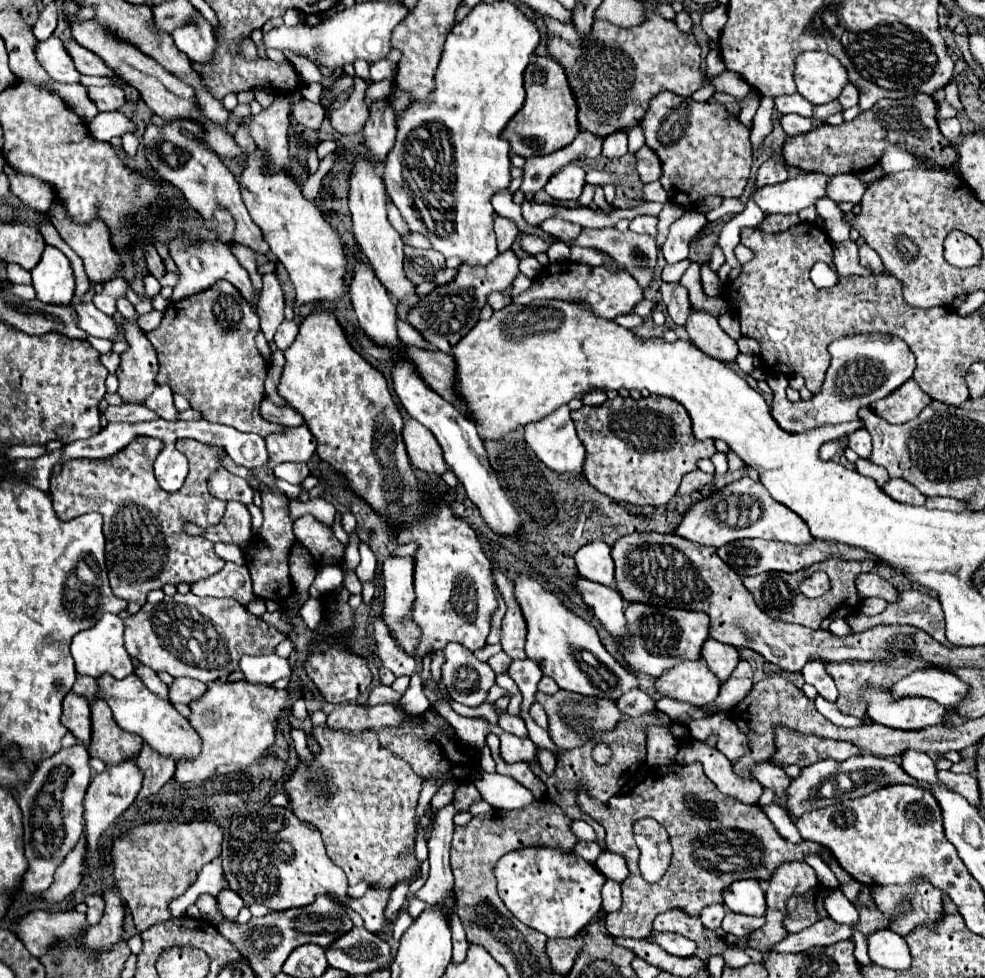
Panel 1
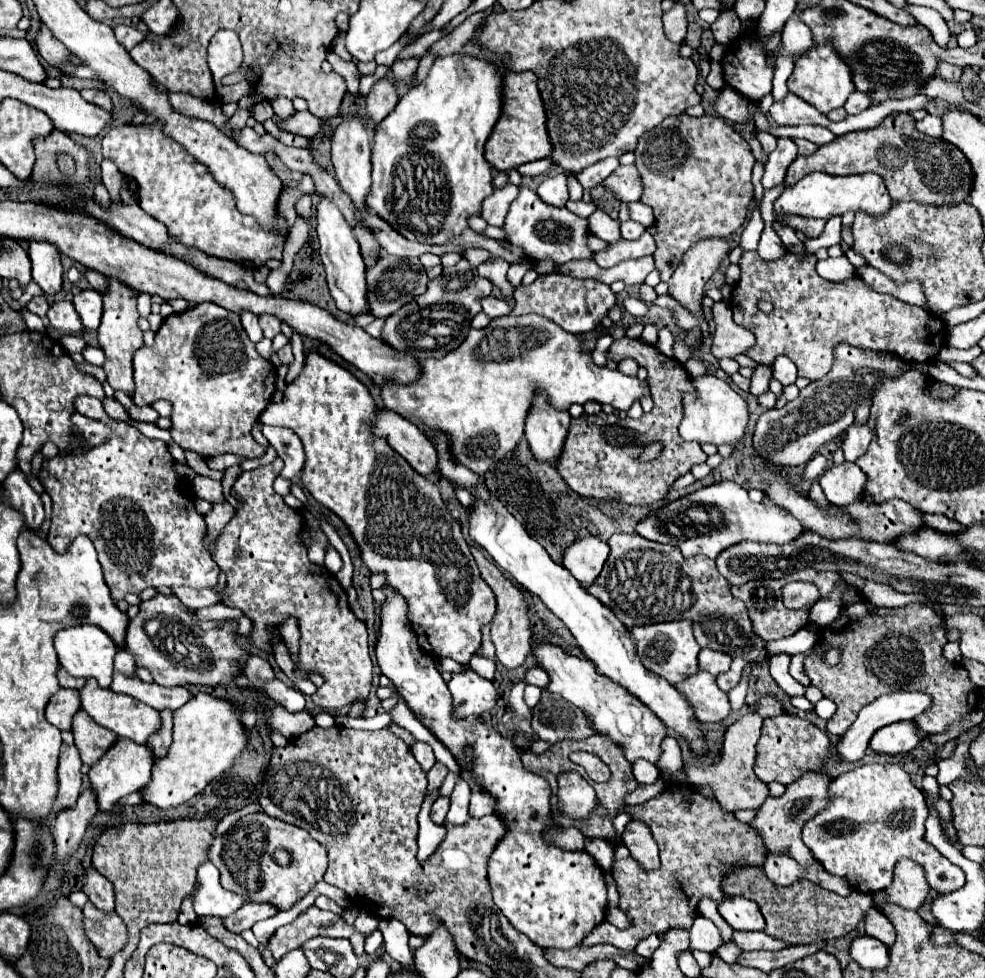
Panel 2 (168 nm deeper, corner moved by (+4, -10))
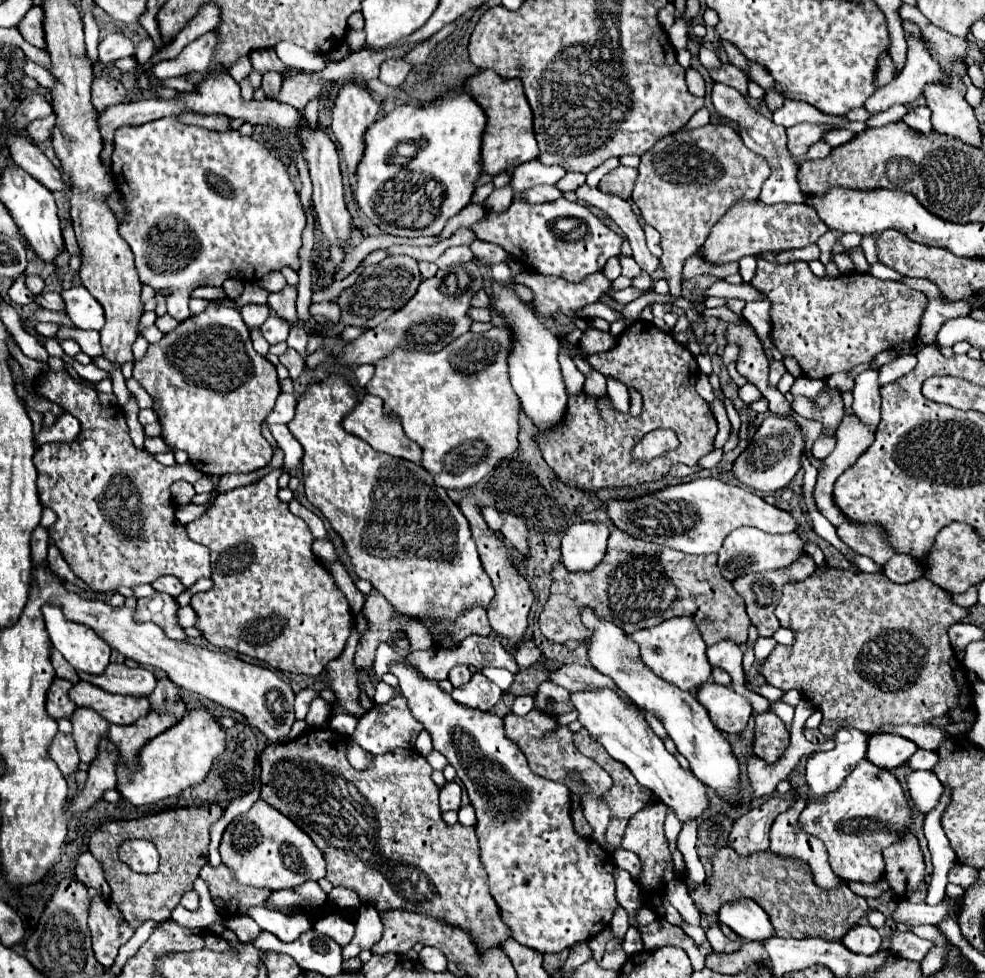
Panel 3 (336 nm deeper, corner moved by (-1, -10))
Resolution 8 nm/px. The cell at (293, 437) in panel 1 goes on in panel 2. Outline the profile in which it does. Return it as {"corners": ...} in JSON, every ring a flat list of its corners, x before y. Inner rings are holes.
{"corners":[[276,458,272,464,240,474,232,486,232,496,238,502,236,514,220,532,212,550,214,562,226,574,222,604,242,610,254,626,260,626,252,628,248,638,258,650,266,652,274,652,272,636,278,634,278,626,286,618,304,620,310,614,310,628,300,628,302,666,312,668,326,680,311,696,312,702,324,710,352,706,356,700,368,698,372,688,368,632,364,622,352,614,336,576,308,560,308,548,300,536,304,518,298,510,288,508,272,488,280,468,282,460]]}

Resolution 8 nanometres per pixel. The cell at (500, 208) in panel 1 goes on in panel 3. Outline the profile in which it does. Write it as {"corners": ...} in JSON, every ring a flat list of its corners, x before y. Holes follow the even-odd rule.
{"corners":[[511,186,493,190,491,196,485,200,485,210,491,212,491,214,503,214,511,206,511,200,513,200]]}

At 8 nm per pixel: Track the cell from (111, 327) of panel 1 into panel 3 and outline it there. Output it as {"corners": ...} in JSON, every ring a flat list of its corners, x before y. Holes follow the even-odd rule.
{"corners":[[59,292,39,294,39,296,35,296,35,304,41,306,41,308,47,308,47,310,51,310,51,312,63,312,63,314,65,314,65,304,63,304]]}

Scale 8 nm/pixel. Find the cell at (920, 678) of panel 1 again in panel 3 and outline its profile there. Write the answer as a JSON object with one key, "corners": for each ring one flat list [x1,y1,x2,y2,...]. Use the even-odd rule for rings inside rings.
{"corners":[[841,728,835,736,835,748,827,752,811,754,807,760,807,784,809,796,823,796,833,792,849,772,865,758,869,734,855,728]]}

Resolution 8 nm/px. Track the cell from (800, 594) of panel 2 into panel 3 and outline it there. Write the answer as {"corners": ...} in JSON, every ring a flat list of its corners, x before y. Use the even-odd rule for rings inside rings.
{"corners":[[837,568,817,570,805,582,783,586,783,598,775,614,781,626,797,632,797,642,793,646,777,646,763,662,761,674,771,686,781,690,797,688,803,696,811,696,823,712,819,730,827,738,843,726,875,734,881,732,883,724,929,724,929,720,957,708,961,692,955,672,961,670,961,664,947,638,947,628,961,622,967,616,967,608,957,606,945,590,927,578,895,584,883,574,855,574]]}

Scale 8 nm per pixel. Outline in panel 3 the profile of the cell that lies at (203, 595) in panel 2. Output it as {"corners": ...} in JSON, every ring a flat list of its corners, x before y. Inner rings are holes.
{"corners":[[161,576,161,578,157,578,153,584,151,584,157,592,165,592,165,594,171,594,173,598,177,598,179,594,183,594,183,592,187,592,189,588,185,588,177,578,173,578,173,576]]}

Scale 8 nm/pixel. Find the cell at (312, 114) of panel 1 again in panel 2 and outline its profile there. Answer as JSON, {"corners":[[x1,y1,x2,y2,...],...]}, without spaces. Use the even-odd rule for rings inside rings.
{"corners":[[278,96,278,98,274,98,270,104,272,104,272,108,274,108,276,116,280,116,280,118,288,118,288,116,294,112,294,106,292,106,292,102,290,102,288,98,284,98,284,96]]}

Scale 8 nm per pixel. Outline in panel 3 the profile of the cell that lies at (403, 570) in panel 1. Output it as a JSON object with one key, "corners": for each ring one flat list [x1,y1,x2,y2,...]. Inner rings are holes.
{"corners":[[393,662,391,664,391,674,395,674,399,678,399,688,401,688,401,694,407,698,407,704,411,708,411,714,425,726,425,730,431,734,433,738,433,748,437,752,441,752,449,764,457,770,457,776,463,780,463,784,467,786,467,792,469,792,469,798,471,798,471,804,475,806,477,810,477,836,479,836,479,844,481,844,481,862,489,874,489,888,491,888,491,896,497,900,499,908,501,908,501,914,503,914,503,920,505,924,511,928,513,932,513,938,527,946,527,948,533,948,541,954,551,954,551,952,561,952,565,948,571,948,575,942,583,942,583,940,591,940,593,936,597,936,597,932,605,930,615,914,615,908,619,906,617,900,615,900,615,884,613,884,613,856,609,852,605,852,605,848,601,848,599,844,595,844,593,840,589,838,583,838,575,832,573,828,573,820,571,820,571,806,569,806,569,788,565,784,559,784,559,782,553,782,553,780,547,780,547,778,541,778,537,776,535,772,529,770,527,766,527,758,523,756,523,752,519,750,519,746,515,742,511,742,505,732,503,732,503,720,493,714,493,712,477,712,473,708,465,708,463,704,457,704,449,692,441,690,439,688,439,680,429,680,425,678,415,666,407,664,407,662]]}

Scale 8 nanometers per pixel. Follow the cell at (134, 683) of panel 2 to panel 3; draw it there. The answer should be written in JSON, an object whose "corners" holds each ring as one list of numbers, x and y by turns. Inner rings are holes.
{"corners":[[109,664,105,674,89,676,87,672,77,672,81,680,87,680,107,692,123,696,151,696,157,686,157,676,147,668,129,668,125,664]]}

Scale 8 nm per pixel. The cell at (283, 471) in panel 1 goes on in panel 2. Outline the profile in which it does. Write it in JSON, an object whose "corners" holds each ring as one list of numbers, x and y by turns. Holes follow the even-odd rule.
{"corners":[[262,426,262,434,276,448,278,456,284,460,284,468,280,476,292,480,304,466,304,448,300,440,292,432,288,432,288,428]]}

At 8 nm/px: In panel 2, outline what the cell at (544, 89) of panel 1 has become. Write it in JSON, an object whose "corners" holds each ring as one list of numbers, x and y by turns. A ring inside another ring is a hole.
{"corners":[[504,72,502,76,502,112,492,130,484,156,492,168,506,172,520,164,546,158,550,152,550,140,544,128,544,106,540,104,540,92,536,90,536,76,532,72]]}

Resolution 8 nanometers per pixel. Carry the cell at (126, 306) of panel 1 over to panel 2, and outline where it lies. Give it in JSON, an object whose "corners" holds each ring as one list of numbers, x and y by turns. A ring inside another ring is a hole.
{"corners":[[86,268,84,276,86,276,88,284,90,284,94,290,100,290,100,292,102,292,102,290,106,288,106,280,104,280,104,276,102,276,100,272,96,272,96,270,88,270,88,268]]}

